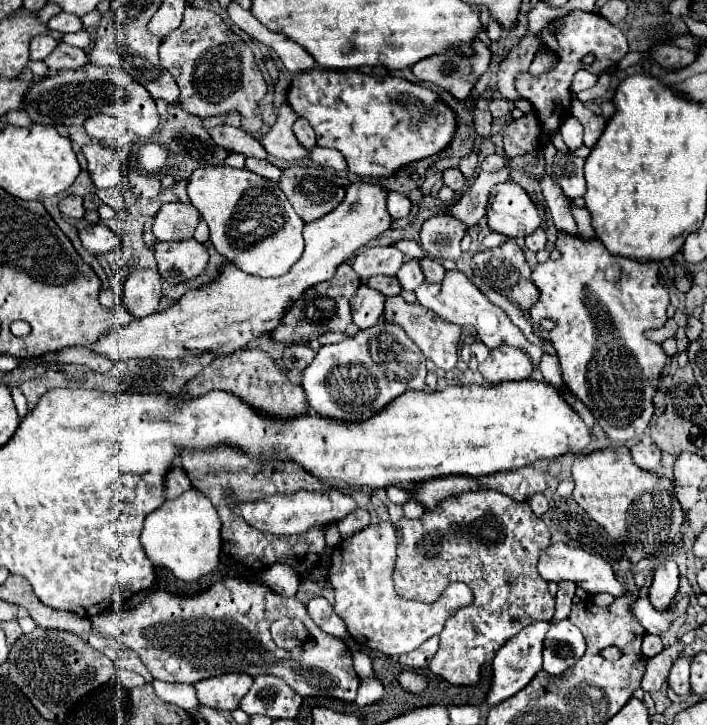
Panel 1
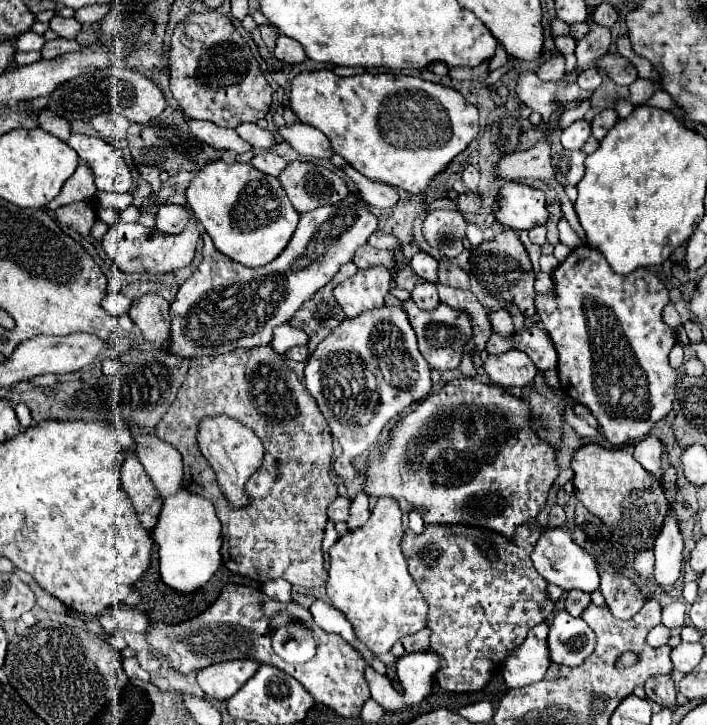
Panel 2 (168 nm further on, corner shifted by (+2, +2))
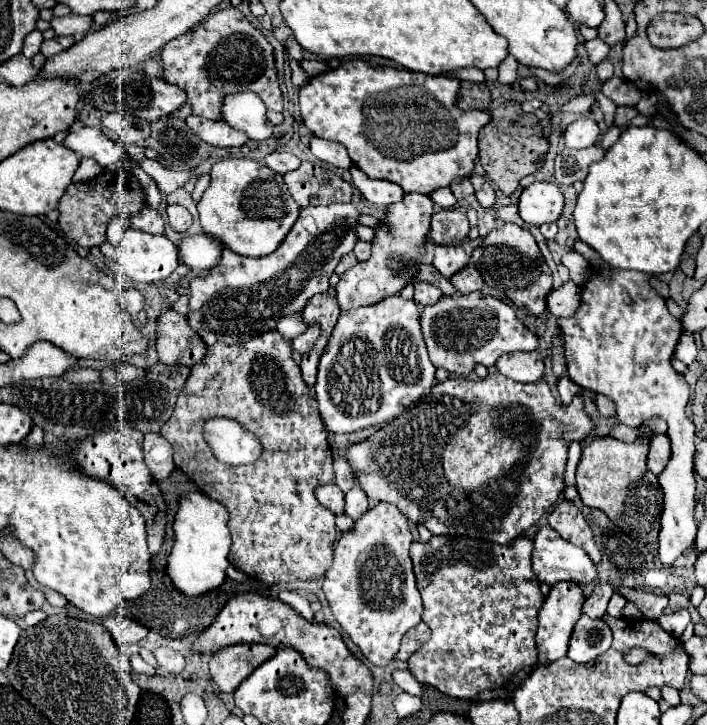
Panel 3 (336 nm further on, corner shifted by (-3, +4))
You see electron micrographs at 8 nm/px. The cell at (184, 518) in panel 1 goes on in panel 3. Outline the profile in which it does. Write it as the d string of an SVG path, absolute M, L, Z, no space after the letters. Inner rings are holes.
M192 491L180 497L180 507L174 519L174 547L168 555L168 577L172 585L188 597L196 597L220 587L226 579L228 551L230 551L230 531L228 531L228 511L214 499Z

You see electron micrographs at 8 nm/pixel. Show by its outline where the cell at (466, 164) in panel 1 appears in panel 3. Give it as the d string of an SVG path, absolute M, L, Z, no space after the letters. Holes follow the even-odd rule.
M472 175L470 177L472 185L474 185L474 191L476 191L476 199L480 201L482 207L492 207L494 201L496 201L496 195L494 195L494 187L492 187L492 181L486 179L486 177L480 177L480 175Z

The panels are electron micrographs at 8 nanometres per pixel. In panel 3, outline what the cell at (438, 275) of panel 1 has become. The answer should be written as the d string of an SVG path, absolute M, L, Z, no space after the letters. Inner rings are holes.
M472 265L462 267L456 275L450 277L450 281L452 281L452 285L456 287L458 293L472 293L476 289L482 289L482 285L484 285L480 271Z

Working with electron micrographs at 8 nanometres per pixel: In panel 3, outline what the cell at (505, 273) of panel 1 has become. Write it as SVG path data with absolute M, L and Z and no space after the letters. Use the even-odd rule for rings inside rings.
M506 223L500 229L490 231L478 249L474 249L470 263L482 273L484 281L492 289L500 289L518 309L524 309L528 315L542 315L546 311L546 293L552 289L552 275L548 265L542 259L542 253L530 235L530 231Z

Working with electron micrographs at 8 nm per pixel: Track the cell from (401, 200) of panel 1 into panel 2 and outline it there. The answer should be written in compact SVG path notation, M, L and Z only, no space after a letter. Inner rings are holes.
M343 165L341 171L357 185L359 189L359 195L361 199L371 205L371 207L379 207L379 209L385 209L385 207L395 207L399 195L397 195L397 189L387 185L387 183L379 183L379 181L371 181L367 177L363 177L361 173L357 173L355 169L351 169L351 165Z

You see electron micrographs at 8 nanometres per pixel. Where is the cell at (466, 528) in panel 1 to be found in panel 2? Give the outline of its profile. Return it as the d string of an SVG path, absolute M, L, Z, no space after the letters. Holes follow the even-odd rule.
M537 521L521 525L509 539L499 533L487 533L487 529L465 525L427 525L421 535L413 531L405 533L401 549L411 577L429 605L427 627L431 629L431 651L441 657L441 669L435 673L435 681L443 689L453 693L481 691L501 667L503 659L525 641L529 629L551 617L555 603L547 599L547 583L535 573L531 563L531 551L541 533L543 529Z

